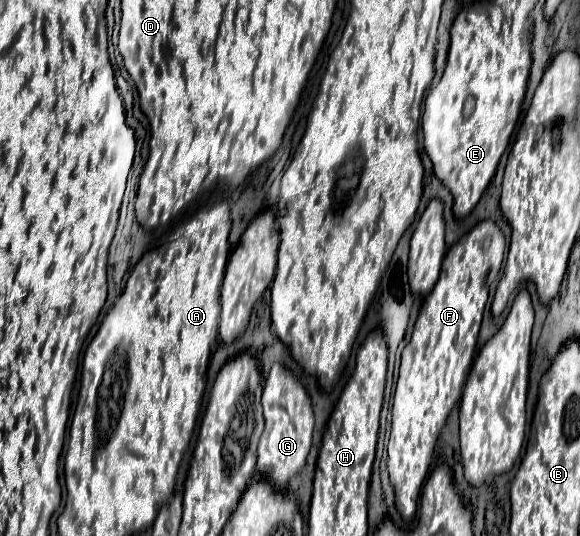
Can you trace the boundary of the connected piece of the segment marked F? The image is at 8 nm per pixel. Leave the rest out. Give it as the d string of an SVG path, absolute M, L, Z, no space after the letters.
M484 220L480 222L472 232L462 236L446 254L440 278L432 292L426 296L412 338L402 350L402 364L400 364L400 376L394 392L394 406L392 406L391 432L388 440L388 474L390 474L390 484L394 486L396 494L396 508L402 514L404 520L412 520L418 510L418 500L422 492L422 484L428 476L432 456L434 456L434 446L440 436L442 426L446 424L446 418L454 404L462 396L462 388L466 384L474 352L476 352L476 338L482 322L482 312L488 300L488 290L490 284L496 280L502 260L504 260L504 250L506 250L506 240L502 230L492 222Z

